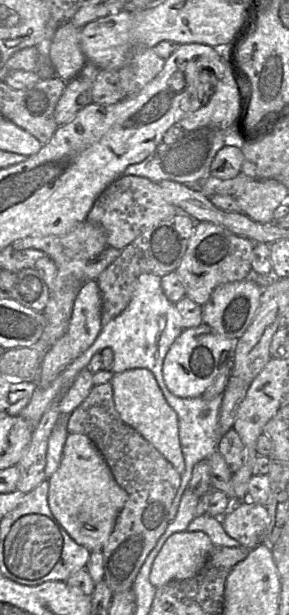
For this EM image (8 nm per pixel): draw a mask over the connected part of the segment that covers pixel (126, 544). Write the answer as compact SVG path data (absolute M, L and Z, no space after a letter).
M110 382L92 387L86 399L70 414L67 431L68 433L84 434L96 445L115 481L127 493L127 500L116 518L107 542L102 547L102 554L104 580L111 592L128 590L133 586L146 557L169 524L169 510L180 486L181 475L151 443L121 420L114 406Z

